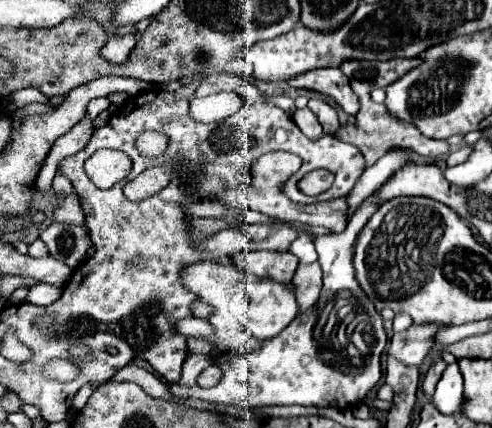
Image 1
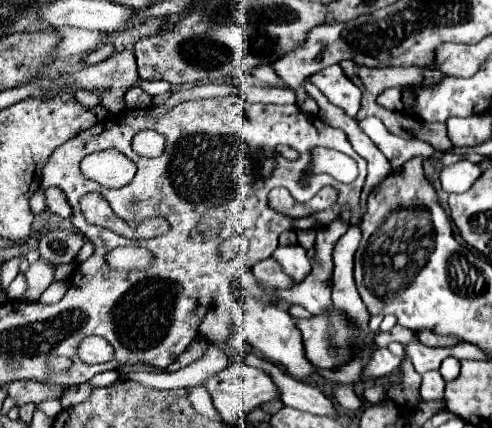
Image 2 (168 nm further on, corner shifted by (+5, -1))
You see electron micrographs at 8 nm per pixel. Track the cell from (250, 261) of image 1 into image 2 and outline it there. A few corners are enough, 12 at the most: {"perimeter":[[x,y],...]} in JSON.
{"perimeter":[[274,258],[252,266],[256,280],[268,290],[290,288],[294,282]]}

